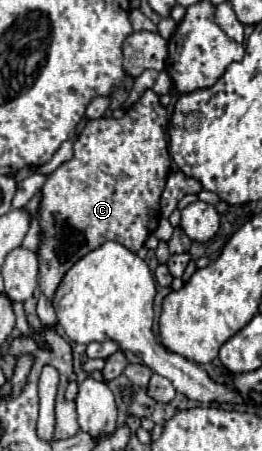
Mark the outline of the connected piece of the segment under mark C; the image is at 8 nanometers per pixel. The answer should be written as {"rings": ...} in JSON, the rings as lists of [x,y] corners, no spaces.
{"rings":[[[151,89],[125,111],[121,119],[97,119],[89,121],[75,141],[75,155],[71,161],[57,167],[47,177],[43,185],[43,199],[41,199],[41,229],[43,239],[37,251],[39,257],[39,287],[45,299],[51,303],[59,283],[63,281],[65,273],[89,251],[101,247],[105,241],[117,241],[129,251],[137,253],[145,239],[153,229],[159,225],[159,199],[165,189],[165,181],[169,177],[171,161],[167,153],[167,111],[159,105],[159,95]]]}

